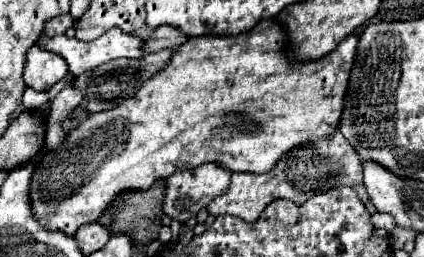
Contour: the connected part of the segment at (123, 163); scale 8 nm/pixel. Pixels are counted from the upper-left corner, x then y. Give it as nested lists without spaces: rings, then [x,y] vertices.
[[[267,18],[263,22],[257,22],[251,32],[241,32],[235,36],[197,36],[197,38],[189,38],[183,46],[179,46],[173,52],[171,64],[167,64],[159,74],[155,74],[153,78],[149,78],[139,92],[129,98],[123,106],[107,110],[107,112],[99,112],[99,114],[91,114],[79,128],[75,128],[65,142],[43,154],[41,158],[41,168],[35,170],[33,174],[33,182],[31,182],[31,202],[33,202],[33,214],[35,218],[49,230],[61,230],[67,236],[73,236],[77,232],[79,226],[89,224],[89,222],[97,222],[101,212],[111,204],[111,200],[123,192],[123,190],[145,190],[149,188],[155,180],[159,178],[167,178],[171,174],[175,174],[177,170],[191,170],[197,168],[205,162],[217,162],[221,166],[227,166],[233,172],[267,172],[273,170],[275,164],[285,158],[291,150],[297,150],[301,146],[307,144],[315,144],[321,138],[331,138],[341,124],[343,118],[343,110],[345,110],[345,98],[347,98],[347,84],[349,84],[349,76],[351,76],[351,68],[355,62],[355,52],[357,52],[357,44],[359,44],[359,34],[351,34],[347,36],[343,42],[339,42],[339,46],[317,60],[297,60],[291,56],[291,46],[289,46],[289,38],[287,38],[287,30],[283,28],[281,22],[277,22],[275,18]]]

